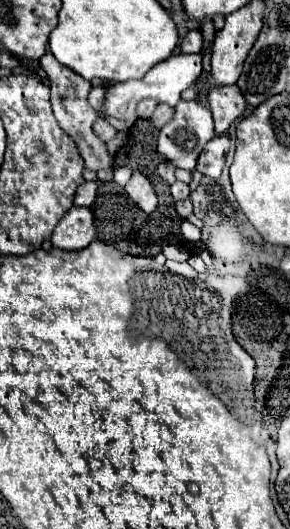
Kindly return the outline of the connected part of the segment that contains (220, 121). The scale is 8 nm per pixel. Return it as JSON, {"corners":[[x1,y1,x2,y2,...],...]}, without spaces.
{"corners":[[235,85,213,87,209,91,209,109,215,121,215,135,223,135,233,121,237,121,245,113,245,99]]}

